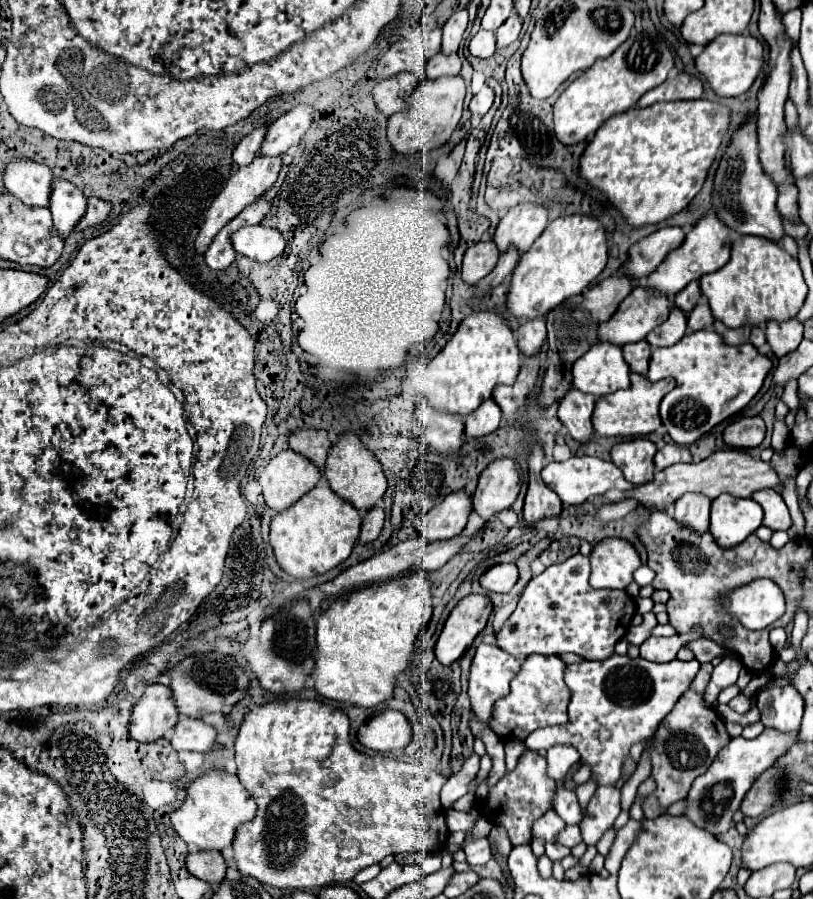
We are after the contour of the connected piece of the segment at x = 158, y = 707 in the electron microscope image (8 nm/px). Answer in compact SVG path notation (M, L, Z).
M151 684L133 706L129 732L139 742L155 742L173 730L177 718L179 710L169 686Z

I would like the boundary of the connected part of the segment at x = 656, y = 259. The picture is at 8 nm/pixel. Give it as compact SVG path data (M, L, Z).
M679 226L661 228L651 236L639 240L629 250L629 260L625 270L627 276L633 276L637 282L641 282L667 258L671 250L679 248L683 240L685 240L685 232Z

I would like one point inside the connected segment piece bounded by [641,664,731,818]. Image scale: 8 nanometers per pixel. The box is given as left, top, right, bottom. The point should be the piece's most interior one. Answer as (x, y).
(686, 742)

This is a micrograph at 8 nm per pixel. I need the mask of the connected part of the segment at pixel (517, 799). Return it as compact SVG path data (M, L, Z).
M525 750L517 762L517 768L507 772L491 790L489 796L483 800L487 808L481 808L481 814L487 816L493 824L507 830L509 840L513 846L529 844L531 842L531 826L537 818L541 818L551 808L551 796L555 792L555 780L547 776L547 760L537 756L535 752Z

